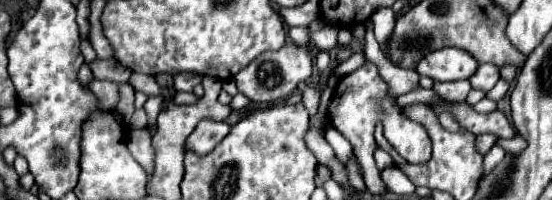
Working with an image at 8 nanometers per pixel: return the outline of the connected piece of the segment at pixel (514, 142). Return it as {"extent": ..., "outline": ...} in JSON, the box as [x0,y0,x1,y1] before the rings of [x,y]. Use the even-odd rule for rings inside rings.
{"extent":[497,136,527,154],"outline":[[[521,136],[511,138],[511,140],[499,140],[497,144],[503,146],[505,152],[515,152],[515,154],[519,154],[519,152],[523,152],[523,150],[527,148],[527,142],[525,142]]]}

